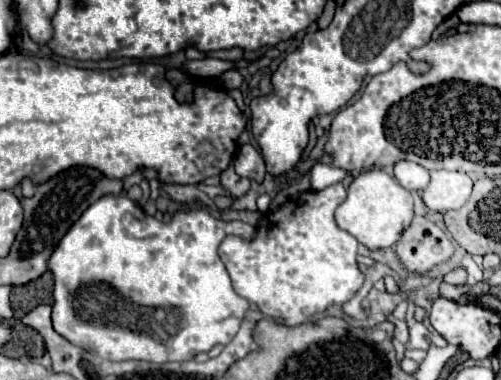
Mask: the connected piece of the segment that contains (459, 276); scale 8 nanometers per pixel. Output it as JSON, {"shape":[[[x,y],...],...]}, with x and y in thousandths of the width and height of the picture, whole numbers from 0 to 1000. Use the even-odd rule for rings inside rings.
{"shape":[[[904,705],[900,716],[888,721],[888,742],[896,742],[896,747],[928,747],[928,737],[932,737],[928,705]]]}

